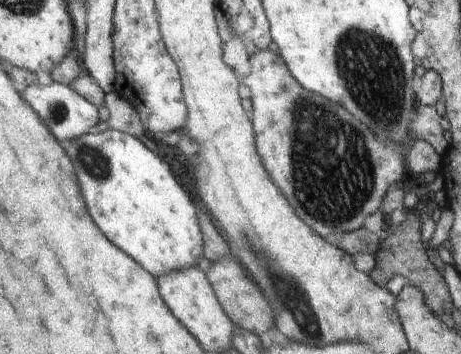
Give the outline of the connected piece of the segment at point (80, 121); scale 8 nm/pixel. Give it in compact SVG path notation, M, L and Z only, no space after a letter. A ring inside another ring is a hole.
M42 78L37 85L25 87L23 95L27 95L27 99L31 99L31 107L35 107L35 111L39 111L39 115L43 115L43 119L47 119L47 123L51 123L51 131L55 131L55 135L59 135L59 139L63 139L63 141L73 141L81 135L101 127L98 108L89 100L83 99L83 96L78 95L66 84Z

